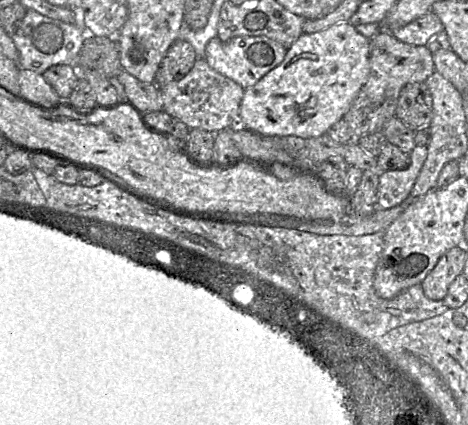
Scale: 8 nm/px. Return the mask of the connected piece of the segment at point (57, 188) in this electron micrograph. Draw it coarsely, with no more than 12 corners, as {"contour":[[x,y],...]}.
{"contour":[[38,168],[47,207],[241,266],[371,341],[441,315],[373,282],[384,233],[319,235],[172,209]]}

